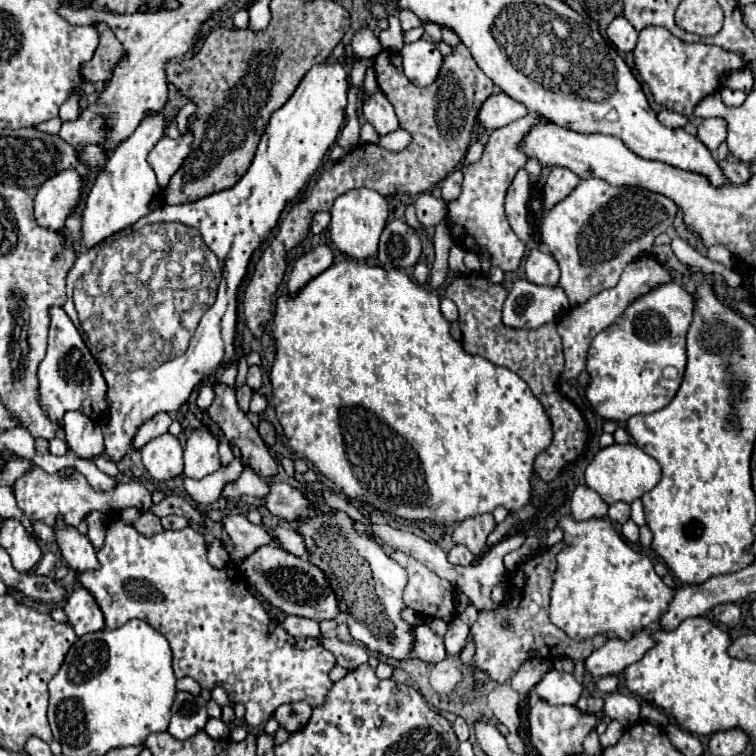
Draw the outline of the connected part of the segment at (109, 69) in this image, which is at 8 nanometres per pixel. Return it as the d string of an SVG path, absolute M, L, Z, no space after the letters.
M96 24L96 28L100 30L100 46L92 56L92 62L84 66L84 78L90 82L108 82L114 74L114 68L126 56L126 50L108 26Z

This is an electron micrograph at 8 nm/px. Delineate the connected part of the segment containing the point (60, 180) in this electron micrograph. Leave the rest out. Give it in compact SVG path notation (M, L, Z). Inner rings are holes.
M68 168L48 178L34 198L36 222L50 230L62 230L64 222L80 204L82 180L78 170Z

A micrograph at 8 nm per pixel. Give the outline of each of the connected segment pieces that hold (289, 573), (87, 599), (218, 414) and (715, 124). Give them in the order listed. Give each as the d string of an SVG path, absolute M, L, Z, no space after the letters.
M262 546L254 554L250 554L244 562L242 574L258 592L262 592L270 604L286 614L310 618L310 620L328 620L338 616L338 602L336 594L332 594L332 588L328 586L322 570L316 570L310 562L304 562L302 558L288 554L286 550L278 546Z
M76 588L64 602L64 612L68 616L70 626L78 636L88 632L98 632L104 628L104 616L96 606L92 594L84 588Z
M214 382L214 400L212 400L210 408L208 408L208 416L210 416L210 420L222 430L222 434L226 436L226 440L228 440L232 446L238 446L238 448L240 448L242 458L248 462L248 466L250 466L256 474L260 474L260 476L264 476L264 478L270 478L270 476L276 474L276 470L278 470L276 460L270 456L266 444L262 442L258 430L252 426L252 422L248 420L248 416L238 408L238 404L236 404L236 394L234 394L234 390L232 390L230 386L226 386L226 384L222 384L222 382Z
M706 118L698 126L696 138L710 150L716 152L716 148L726 140L726 126L720 118Z

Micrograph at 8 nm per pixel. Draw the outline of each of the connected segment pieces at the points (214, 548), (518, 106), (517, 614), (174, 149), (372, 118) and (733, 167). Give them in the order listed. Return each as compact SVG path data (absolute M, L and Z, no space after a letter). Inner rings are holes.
M216 539L208 548L207 558L209 563L216 568L224 567L229 560L229 553L220 539Z
M498 92L498 94L492 94L484 102L484 106L478 112L478 120L480 120L480 124L484 128L496 130L500 126L506 126L506 124L526 116L526 114L528 114L528 110L526 110L526 106L522 102L510 98L504 92Z
M558 542L540 554L534 554L528 558L516 572L510 574L508 580L508 594L510 602L502 604L500 610L492 612L480 612L474 626L470 626L470 638L474 642L474 666L490 676L490 680L498 684L510 682L512 674L518 670L518 666L528 658L558 658L568 656L574 662L586 660L594 650L602 648L608 642L606 634L596 634L586 640L574 640L564 630L554 626L550 622L548 610L550 610L550 590L554 584L556 574L556 554L566 548L566 542ZM512 622L512 628L506 630L502 624Z
M190 132L186 136L176 138L176 140L172 140L170 136L162 136L158 140L158 144L152 148L152 152L148 154L148 164L156 172L158 184L162 190L168 188L170 178L182 166L184 158L190 154L190 142L192 142Z
M380 90L372 92L368 96L368 100L364 100L364 104L362 104L362 118L366 122L370 122L380 136L400 128L392 104L384 98L384 94Z
M718 162L724 176L728 178L728 182L732 184L746 184L750 178L752 178L752 172L750 172L750 166L744 164L744 162Z

